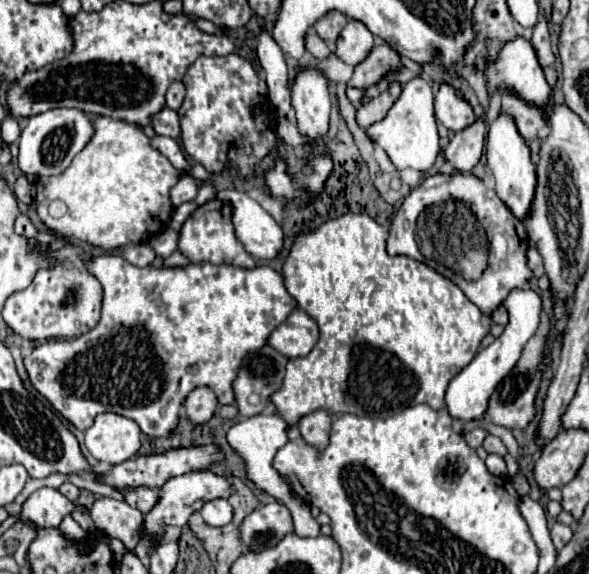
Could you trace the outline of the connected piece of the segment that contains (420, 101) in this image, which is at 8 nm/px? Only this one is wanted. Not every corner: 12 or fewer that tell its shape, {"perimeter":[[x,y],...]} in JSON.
{"perimeter":[[410,79],[366,135],[398,171],[440,153],[434,93]]}

